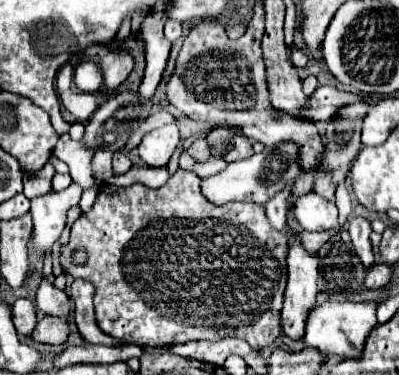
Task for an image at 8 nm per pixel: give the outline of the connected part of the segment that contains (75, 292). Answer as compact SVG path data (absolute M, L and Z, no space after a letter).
M75 279L73 285L69 287L69 297L75 305L75 323L79 327L79 333L87 343L105 343L111 345L115 339L99 331L93 315L93 295L95 287L93 283L87 283L87 279Z

